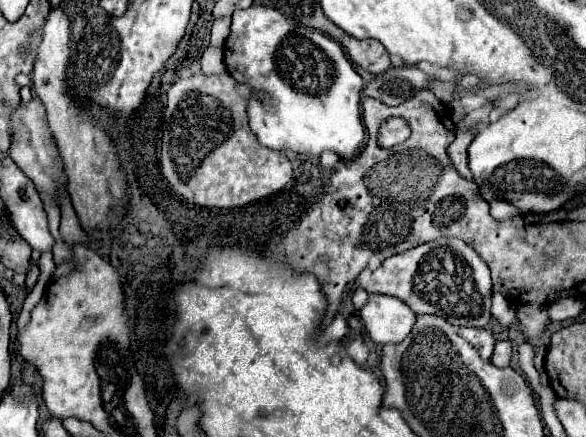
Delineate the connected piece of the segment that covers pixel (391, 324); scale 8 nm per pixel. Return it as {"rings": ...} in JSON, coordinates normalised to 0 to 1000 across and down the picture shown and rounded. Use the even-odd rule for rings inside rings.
{"rings":[[[631,675],[614,707],[614,730],[638,785],[683,785],[706,748],[706,712],[676,680]]]}

